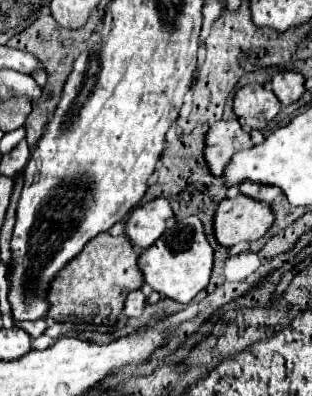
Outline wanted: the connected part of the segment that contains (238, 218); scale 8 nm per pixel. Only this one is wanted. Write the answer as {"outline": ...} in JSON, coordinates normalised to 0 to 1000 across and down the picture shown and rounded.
{"outline":[[[779,490],[721,500],[683,545],[683,586],[708,621],[747,621],[779,606],[830,606],[869,566],[869,525]]]}

